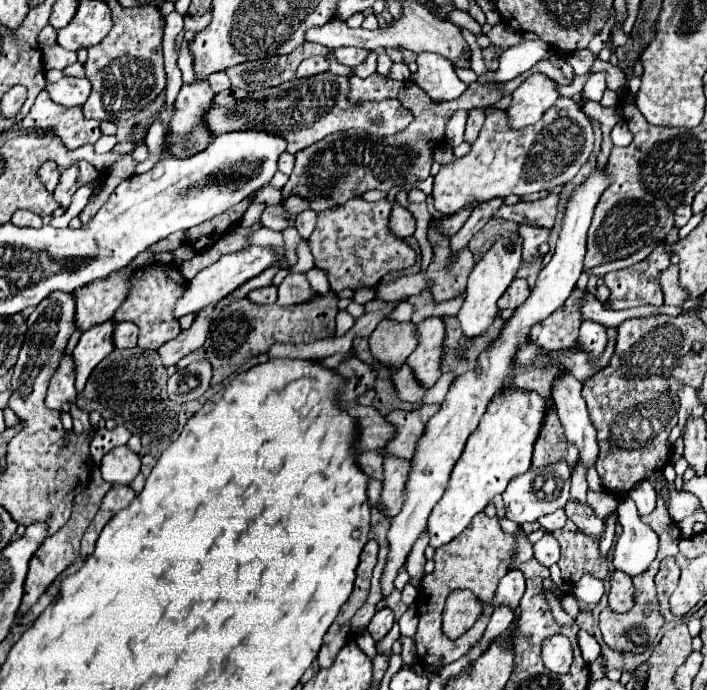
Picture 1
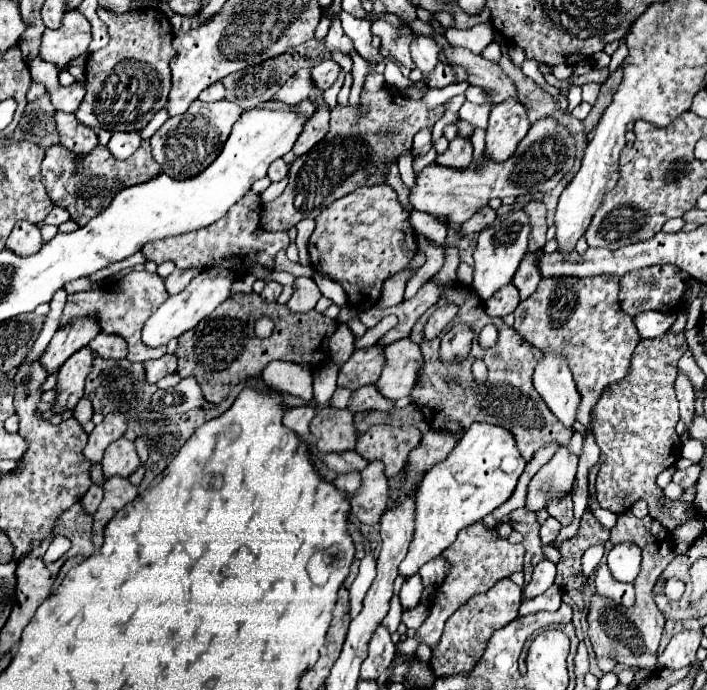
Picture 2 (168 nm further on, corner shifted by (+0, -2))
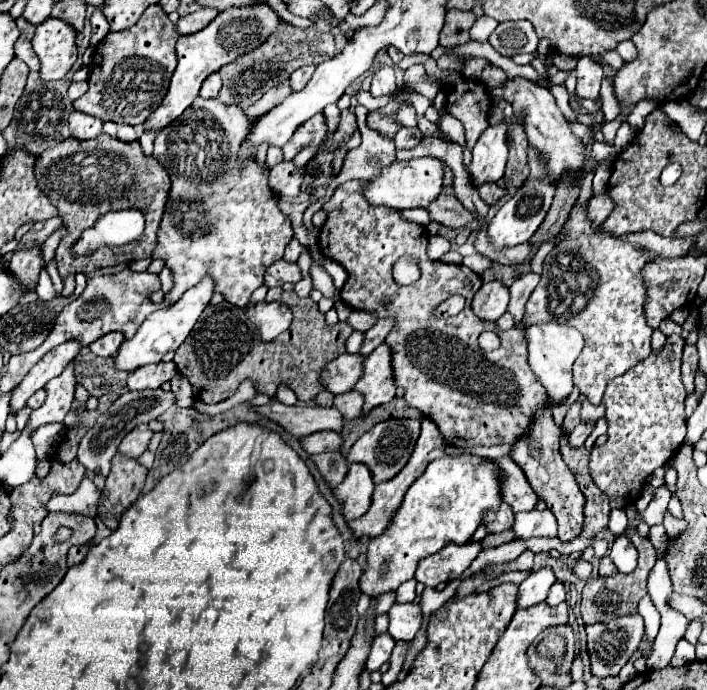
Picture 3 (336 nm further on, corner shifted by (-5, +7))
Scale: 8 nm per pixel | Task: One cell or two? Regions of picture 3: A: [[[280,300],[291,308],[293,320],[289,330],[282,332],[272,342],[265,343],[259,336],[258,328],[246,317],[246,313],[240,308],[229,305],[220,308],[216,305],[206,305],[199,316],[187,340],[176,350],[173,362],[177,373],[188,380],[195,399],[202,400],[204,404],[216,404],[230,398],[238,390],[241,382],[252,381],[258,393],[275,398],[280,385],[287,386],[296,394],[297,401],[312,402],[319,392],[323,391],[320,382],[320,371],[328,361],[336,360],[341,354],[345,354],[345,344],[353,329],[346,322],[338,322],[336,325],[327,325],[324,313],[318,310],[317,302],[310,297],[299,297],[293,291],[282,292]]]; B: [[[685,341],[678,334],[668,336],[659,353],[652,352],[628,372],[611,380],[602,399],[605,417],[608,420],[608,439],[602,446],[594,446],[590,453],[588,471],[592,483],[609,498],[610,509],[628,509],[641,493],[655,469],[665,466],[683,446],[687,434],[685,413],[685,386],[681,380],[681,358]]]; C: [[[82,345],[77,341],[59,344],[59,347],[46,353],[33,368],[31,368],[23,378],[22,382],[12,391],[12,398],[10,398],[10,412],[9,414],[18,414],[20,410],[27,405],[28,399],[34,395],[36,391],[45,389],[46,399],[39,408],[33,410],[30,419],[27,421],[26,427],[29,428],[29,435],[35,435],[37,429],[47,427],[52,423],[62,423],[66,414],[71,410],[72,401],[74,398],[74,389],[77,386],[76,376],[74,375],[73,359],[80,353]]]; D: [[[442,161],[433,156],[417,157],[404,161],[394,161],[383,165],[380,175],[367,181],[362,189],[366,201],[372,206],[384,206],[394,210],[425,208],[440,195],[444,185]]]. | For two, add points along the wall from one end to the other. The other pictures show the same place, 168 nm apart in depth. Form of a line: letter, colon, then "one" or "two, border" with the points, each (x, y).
A: one
B: one
C: two, border (72, 362), (53, 378), (45, 388)
D: one

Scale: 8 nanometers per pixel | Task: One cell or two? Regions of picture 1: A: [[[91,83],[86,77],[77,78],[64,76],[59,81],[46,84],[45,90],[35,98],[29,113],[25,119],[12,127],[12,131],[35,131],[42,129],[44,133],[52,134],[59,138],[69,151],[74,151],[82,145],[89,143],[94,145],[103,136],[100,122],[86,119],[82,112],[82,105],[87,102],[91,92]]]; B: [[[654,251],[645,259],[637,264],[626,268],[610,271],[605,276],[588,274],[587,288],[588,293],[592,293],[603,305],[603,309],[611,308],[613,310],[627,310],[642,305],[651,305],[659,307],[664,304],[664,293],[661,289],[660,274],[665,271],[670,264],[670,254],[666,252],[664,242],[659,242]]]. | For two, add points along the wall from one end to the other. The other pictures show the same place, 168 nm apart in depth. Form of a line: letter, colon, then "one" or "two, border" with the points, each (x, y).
A: two, border (44, 92), (55, 102), (65, 107), (81, 107)
B: two, border (603, 277), (602, 283), (609, 291), (610, 307)

